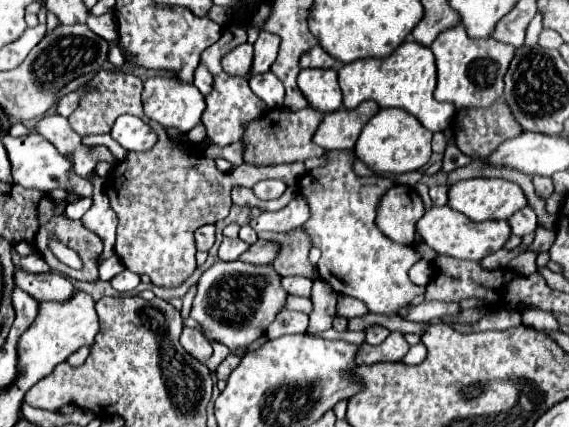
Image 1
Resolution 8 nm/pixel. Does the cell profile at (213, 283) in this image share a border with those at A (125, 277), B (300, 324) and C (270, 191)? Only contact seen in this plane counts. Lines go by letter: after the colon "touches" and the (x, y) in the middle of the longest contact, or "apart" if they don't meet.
A: apart
B: touches (274, 320)
C: apart

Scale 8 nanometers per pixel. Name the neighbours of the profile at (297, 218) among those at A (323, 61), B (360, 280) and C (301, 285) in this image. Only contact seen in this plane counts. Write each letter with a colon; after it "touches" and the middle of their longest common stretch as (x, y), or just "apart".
A: apart
B: touches (307, 206)
C: apart

